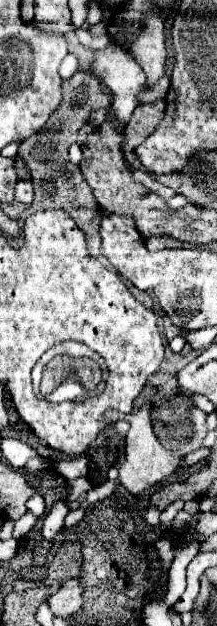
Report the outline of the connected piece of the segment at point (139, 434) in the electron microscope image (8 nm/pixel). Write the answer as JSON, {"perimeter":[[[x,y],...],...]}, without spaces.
{"perimeter":[[[147,401],[137,413],[129,413],[129,415],[117,415],[115,417],[115,411],[109,409],[105,411],[105,419],[109,423],[115,423],[119,419],[125,419],[129,421],[131,429],[127,433],[127,451],[125,451],[125,463],[123,467],[119,469],[119,479],[123,483],[123,487],[131,493],[131,495],[139,495],[143,491],[147,491],[149,487],[153,485],[159,485],[161,481],[167,481],[175,469],[177,469],[177,453],[173,451],[167,451],[159,439],[155,437],[155,431],[153,431],[153,419],[151,419],[151,411],[153,411],[153,401]]]}

